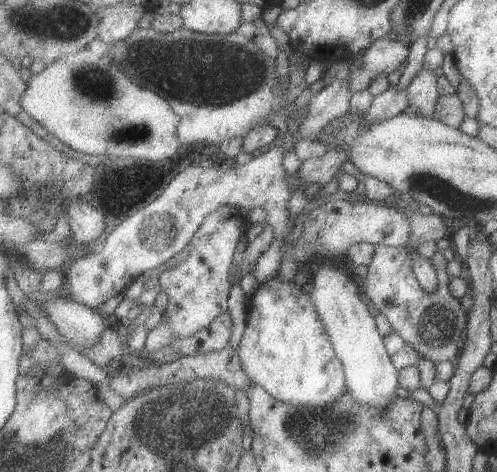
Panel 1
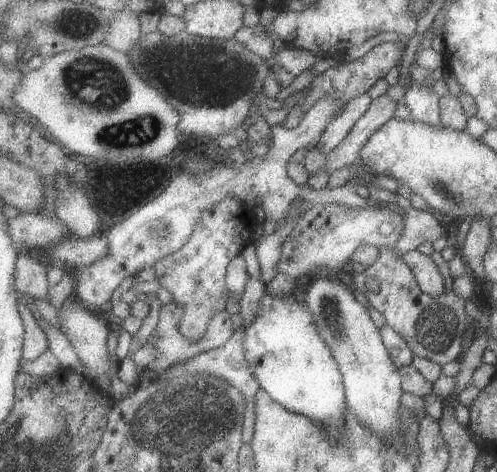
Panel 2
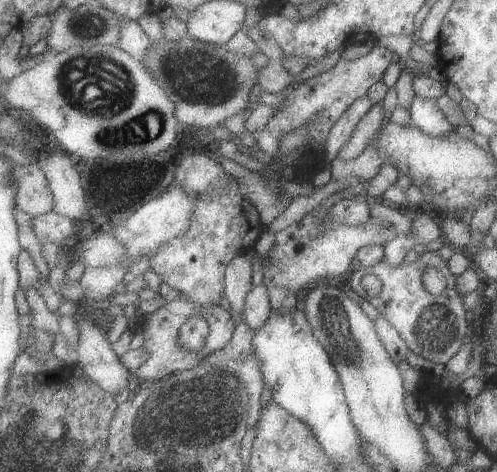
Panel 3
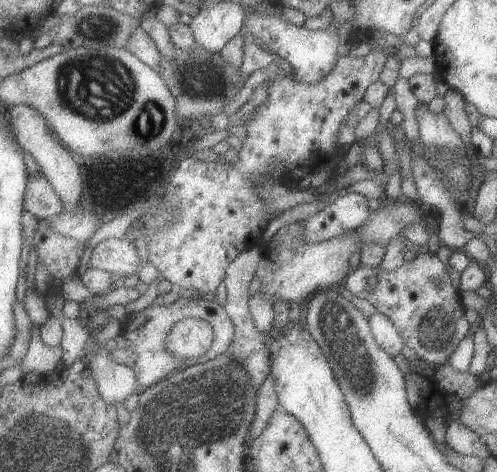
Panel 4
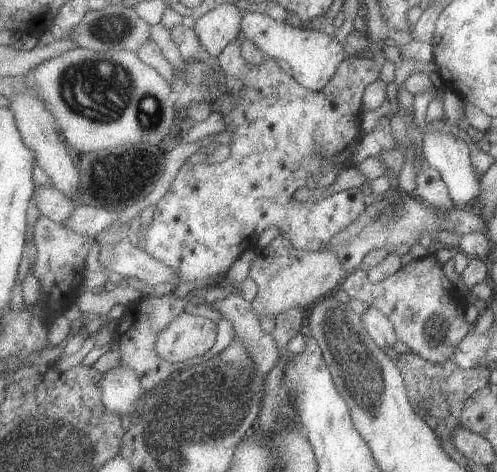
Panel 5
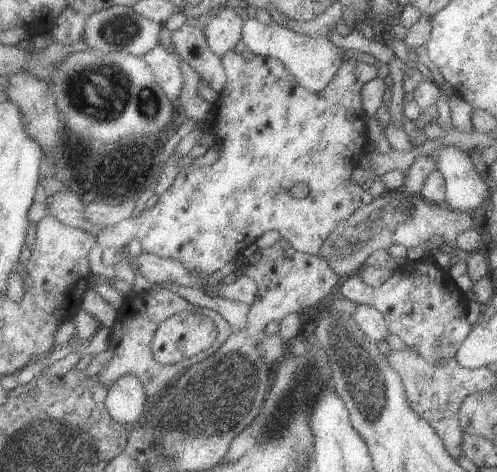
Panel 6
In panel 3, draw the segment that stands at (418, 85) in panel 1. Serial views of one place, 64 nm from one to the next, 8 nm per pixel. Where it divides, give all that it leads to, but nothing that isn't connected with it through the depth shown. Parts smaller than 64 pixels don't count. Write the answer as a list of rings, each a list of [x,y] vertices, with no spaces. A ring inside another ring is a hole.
[[[415,94],[409,108],[411,122],[431,136],[451,136],[456,130],[449,118],[437,107],[436,98],[422,98]]]

